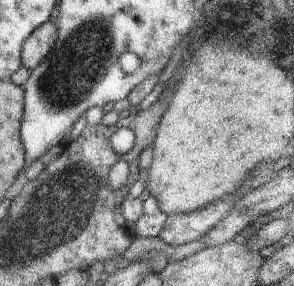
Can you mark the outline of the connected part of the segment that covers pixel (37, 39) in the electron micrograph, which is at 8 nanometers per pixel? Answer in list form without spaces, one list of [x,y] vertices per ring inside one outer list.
[[[54,21],[42,23],[24,41],[23,58],[24,67],[29,71],[50,55],[55,40],[57,39],[57,28]]]

